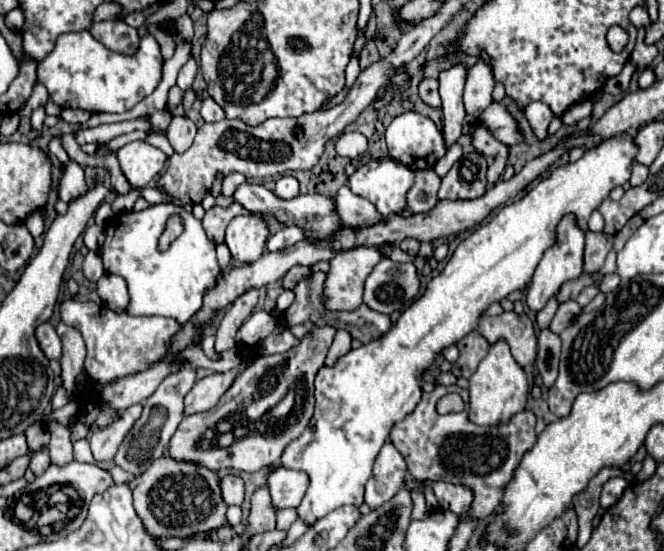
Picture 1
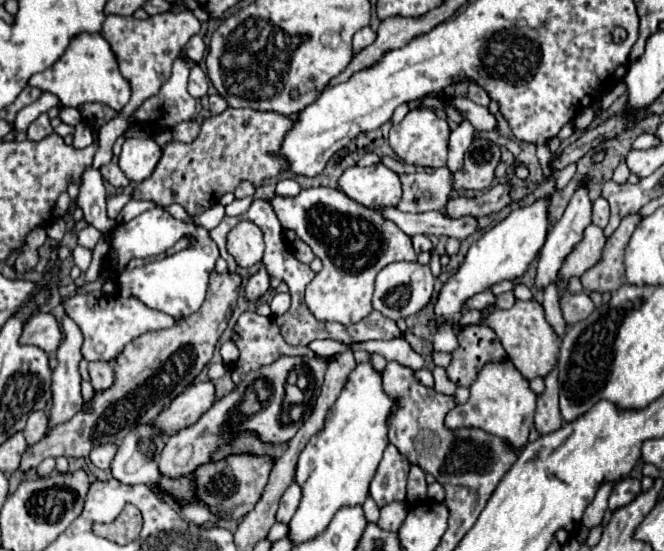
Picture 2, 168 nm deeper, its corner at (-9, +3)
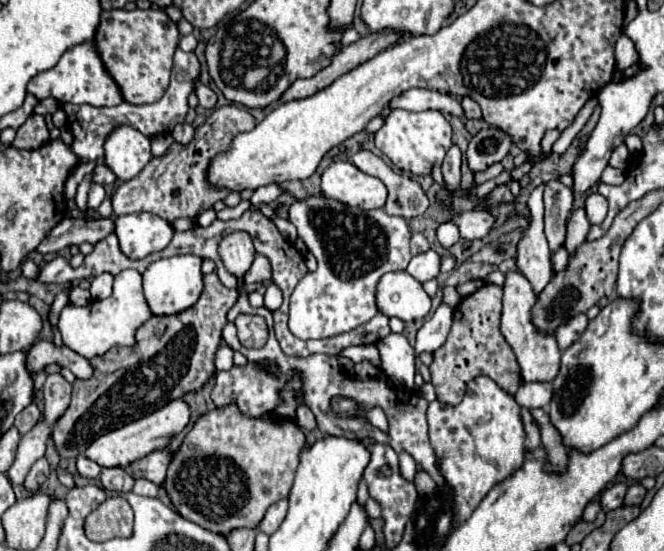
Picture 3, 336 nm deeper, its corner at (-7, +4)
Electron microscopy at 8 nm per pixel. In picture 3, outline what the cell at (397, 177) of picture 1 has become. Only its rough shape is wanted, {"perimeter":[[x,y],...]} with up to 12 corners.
{"perimeter":[[350,161],[322,173],[326,199],[366,211],[384,207],[378,177]]}

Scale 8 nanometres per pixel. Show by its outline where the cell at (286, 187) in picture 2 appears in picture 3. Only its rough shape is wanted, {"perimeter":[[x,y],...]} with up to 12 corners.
{"perimeter":[[278,185],[258,187],[250,197],[250,209],[260,209],[282,195]]}

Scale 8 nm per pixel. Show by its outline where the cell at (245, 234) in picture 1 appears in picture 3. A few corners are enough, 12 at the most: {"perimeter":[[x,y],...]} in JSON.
{"perimeter":[[236,231],[220,241],[226,271],[242,279],[256,251],[250,235]]}

